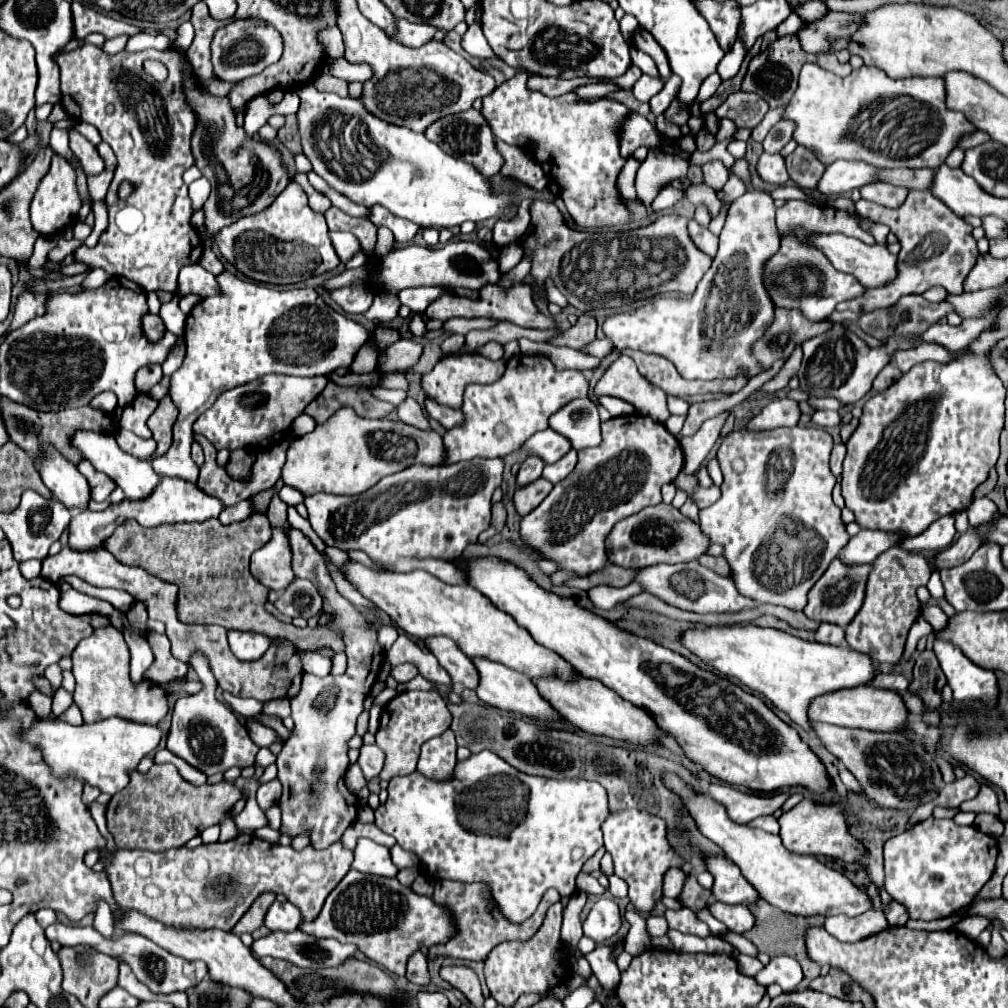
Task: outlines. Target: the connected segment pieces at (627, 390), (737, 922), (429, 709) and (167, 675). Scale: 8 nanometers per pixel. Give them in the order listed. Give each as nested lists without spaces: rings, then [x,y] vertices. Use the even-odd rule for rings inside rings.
[[[619,355],[613,365],[601,375],[595,385],[595,395],[619,397],[635,407],[637,415],[647,415],[657,423],[665,423],[669,419],[667,395],[647,385],[647,381],[637,371],[637,365],[631,357]]]
[[[715,901],[709,905],[709,911],[735,933],[745,933],[755,925],[755,917],[747,905],[725,905]]]
[[[405,691],[397,695],[385,707],[381,715],[381,727],[377,731],[377,745],[387,755],[379,777],[383,781],[389,781],[393,777],[403,777],[413,773],[419,761],[421,745],[447,731],[449,725],[451,725],[451,713],[447,709],[445,699],[437,691]]]
[[[147,631],[145,633],[145,639],[147,639],[147,643],[153,649],[155,661],[143,673],[143,679],[153,681],[153,683],[167,683],[167,681],[173,681],[173,679],[179,679],[179,677],[185,677],[187,675],[189,665],[187,663],[181,663],[179,659],[175,659],[171,655],[171,645],[169,645],[169,639],[165,635]]]

